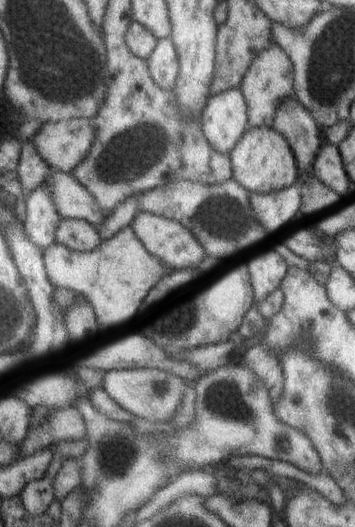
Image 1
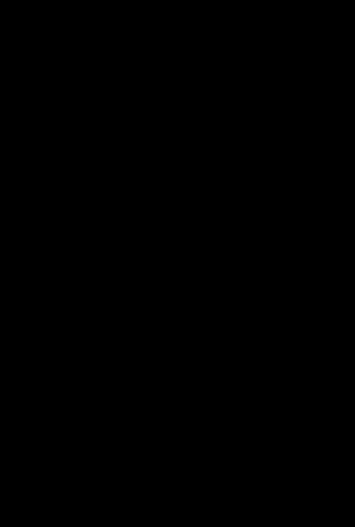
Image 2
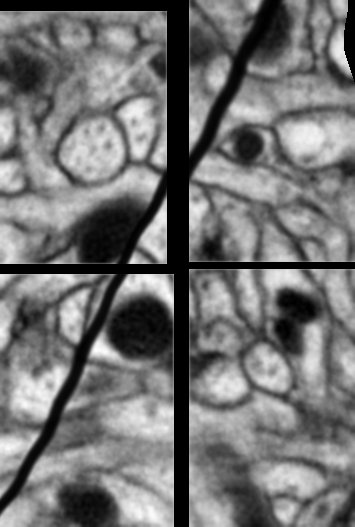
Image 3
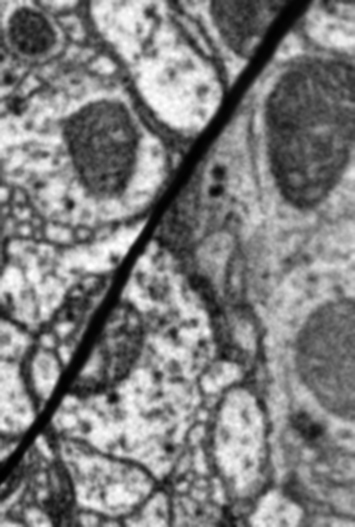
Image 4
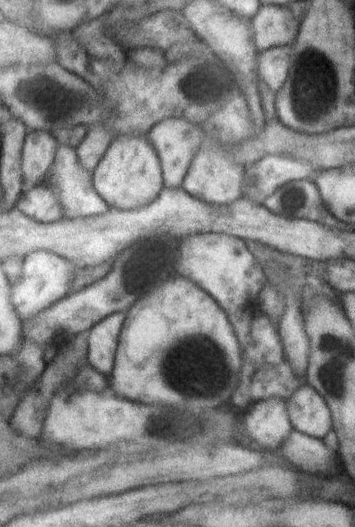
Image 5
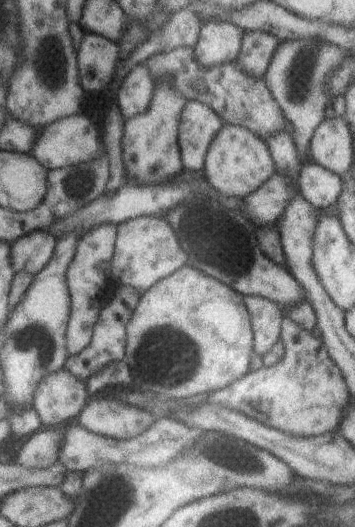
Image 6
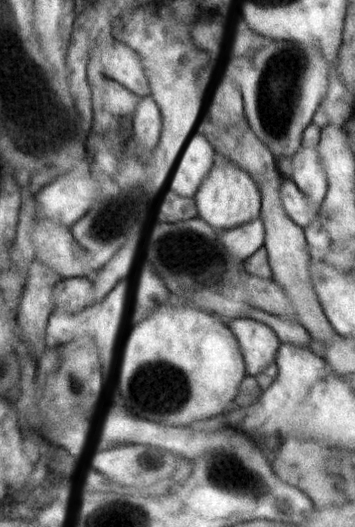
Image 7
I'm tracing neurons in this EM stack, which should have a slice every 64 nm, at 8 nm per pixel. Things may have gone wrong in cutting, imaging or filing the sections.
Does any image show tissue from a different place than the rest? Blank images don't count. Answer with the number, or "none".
4

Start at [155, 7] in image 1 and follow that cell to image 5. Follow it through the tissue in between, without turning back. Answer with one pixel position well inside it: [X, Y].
[274, 26]

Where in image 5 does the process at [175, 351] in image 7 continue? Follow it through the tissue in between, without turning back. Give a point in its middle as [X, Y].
[177, 347]

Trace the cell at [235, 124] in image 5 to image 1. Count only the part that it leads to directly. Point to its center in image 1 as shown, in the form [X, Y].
[162, 66]

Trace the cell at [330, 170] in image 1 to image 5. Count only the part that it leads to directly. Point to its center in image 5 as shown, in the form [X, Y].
[37, 201]

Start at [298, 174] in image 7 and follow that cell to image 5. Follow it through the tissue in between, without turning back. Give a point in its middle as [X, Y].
[41, 147]

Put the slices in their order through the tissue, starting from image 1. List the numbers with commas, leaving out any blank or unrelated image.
1, 7, 6, 3, 5

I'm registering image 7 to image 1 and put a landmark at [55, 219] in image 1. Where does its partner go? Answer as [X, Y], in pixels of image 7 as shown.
[58, 280]

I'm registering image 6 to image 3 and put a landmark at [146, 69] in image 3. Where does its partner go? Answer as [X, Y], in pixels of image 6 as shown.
[190, 74]

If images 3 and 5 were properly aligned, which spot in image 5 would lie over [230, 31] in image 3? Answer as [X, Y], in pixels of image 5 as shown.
[239, 67]

